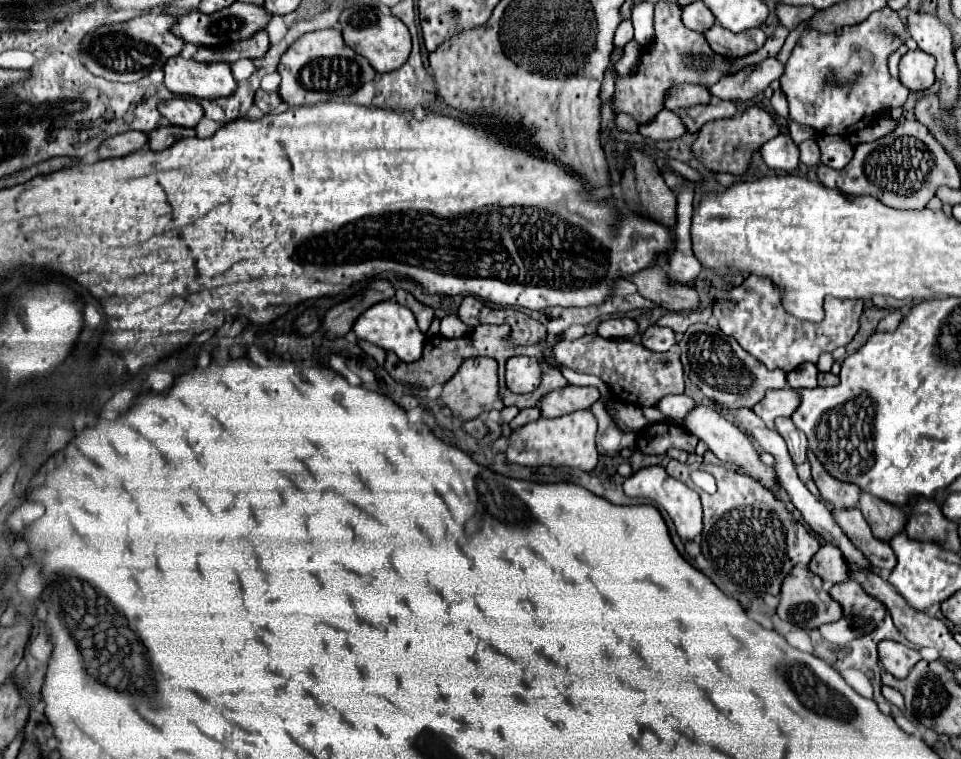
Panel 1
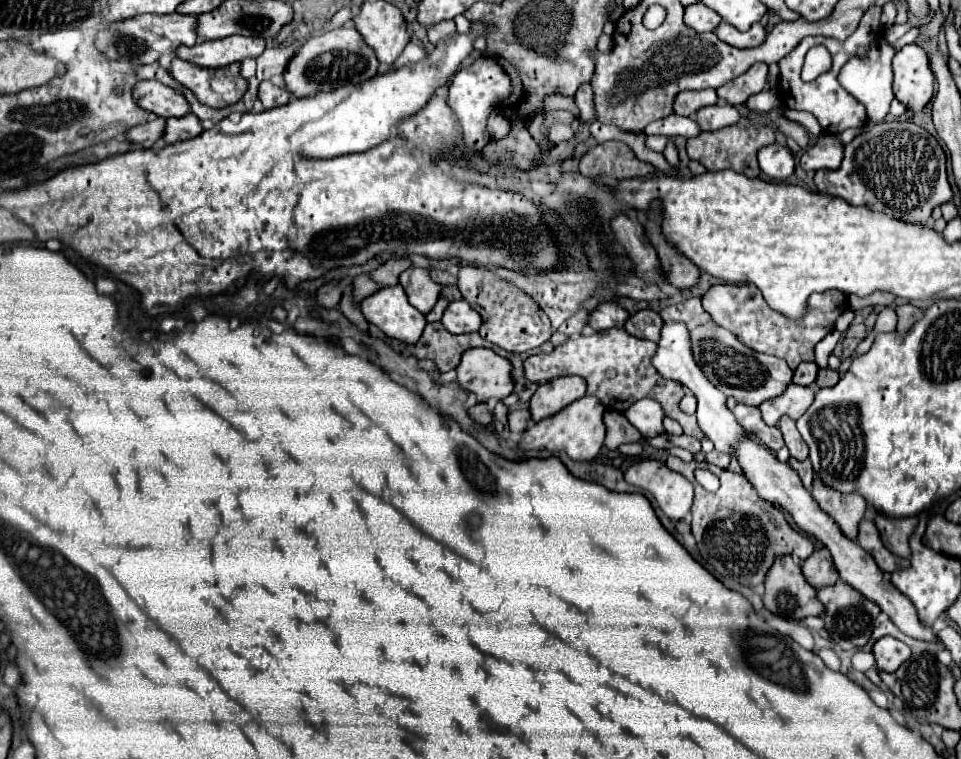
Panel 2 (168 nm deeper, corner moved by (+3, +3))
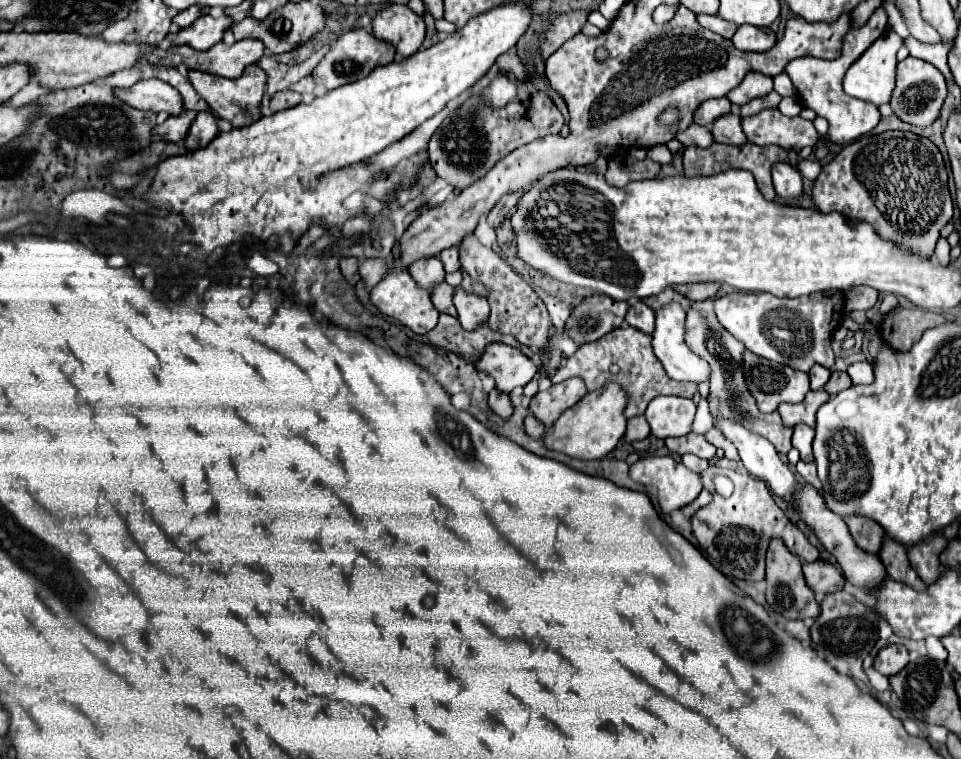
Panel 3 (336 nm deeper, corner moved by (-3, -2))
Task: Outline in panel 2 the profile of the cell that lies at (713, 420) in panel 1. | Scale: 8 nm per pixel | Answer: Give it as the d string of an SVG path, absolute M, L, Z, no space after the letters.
M750 438L742 440L736 446L734 456L738 458L738 462L740 462L746 478L752 482L752 486L758 490L758 494L764 500L768 500L768 502L772 502L776 506L782 506L794 518L794 522L796 522L796 526L800 530L804 530L806 534L814 536L818 542L822 542L830 550L830 554L834 558L834 564L836 564L836 570L840 574L840 580L844 580L846 584L850 584L854 590L858 590L868 600L876 602L880 606L880 610L886 612L890 616L890 620L904 634L908 634L912 638L918 638L918 640L936 640L936 634L932 632L932 628L926 628L926 626L920 624L912 602L894 588L894 584L878 568L878 564L874 562L874 558L870 554L866 554L866 550L862 550L862 546L858 546L856 542L848 540L842 534L842 530L836 526L834 518L826 516L824 510L818 506L818 502L814 502L812 494L802 486L798 472L794 472L786 462L778 462L778 458L764 444L760 444L756 440L750 440Z

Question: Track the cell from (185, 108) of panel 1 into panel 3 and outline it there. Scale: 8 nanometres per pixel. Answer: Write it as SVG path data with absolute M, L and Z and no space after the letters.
M144 79L128 89L114 89L114 93L120 101L140 111L166 111L168 115L180 115L184 111L180 93L160 79Z

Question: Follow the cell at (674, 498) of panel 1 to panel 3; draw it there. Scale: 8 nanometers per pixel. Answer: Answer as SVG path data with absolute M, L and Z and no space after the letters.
M672 457L640 459L630 467L630 477L636 483L656 487L658 505L666 515L686 507L702 491L700 475L676 463Z

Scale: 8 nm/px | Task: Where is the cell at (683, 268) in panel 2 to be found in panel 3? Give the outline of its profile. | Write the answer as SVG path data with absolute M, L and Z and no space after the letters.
M690 283L690 285L672 285L674 291L682 293L684 297L688 297L690 301L706 301L710 297L716 295L720 283L712 285L712 283Z

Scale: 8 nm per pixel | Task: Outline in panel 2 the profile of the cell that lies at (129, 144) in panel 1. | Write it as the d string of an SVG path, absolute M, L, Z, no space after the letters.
M154 118L154 120L146 122L146 124L130 128L126 138L132 144L136 144L138 148L152 148L162 138L164 128L166 128L166 118Z

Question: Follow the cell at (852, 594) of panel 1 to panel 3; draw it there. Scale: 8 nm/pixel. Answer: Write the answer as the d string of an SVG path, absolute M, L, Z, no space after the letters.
M838 591L838 593L830 593L824 597L824 601L820 603L820 617L816 619L812 631L812 641L814 645L820 645L836 655L848 655L848 657L866 657L872 647L878 641L878 623L880 623L880 615L870 609L868 605L864 605L862 601L858 601L852 593L848 591Z

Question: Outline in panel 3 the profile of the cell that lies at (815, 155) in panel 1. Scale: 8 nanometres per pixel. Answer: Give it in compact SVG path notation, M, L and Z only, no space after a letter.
M766 109L754 117L742 117L742 129L748 141L756 145L774 143L794 151L800 151L806 145L816 147L820 141L812 121L802 117L786 117L778 109Z

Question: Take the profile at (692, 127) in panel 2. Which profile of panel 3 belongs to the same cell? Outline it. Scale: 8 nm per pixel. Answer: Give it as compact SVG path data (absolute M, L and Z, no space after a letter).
M692 123L692 125L690 125L688 129L684 129L684 131L678 131L678 133L676 133L676 139L678 139L684 147L688 147L688 145L710 147L710 143L714 141L712 133L710 133L706 127L696 125L696 123Z

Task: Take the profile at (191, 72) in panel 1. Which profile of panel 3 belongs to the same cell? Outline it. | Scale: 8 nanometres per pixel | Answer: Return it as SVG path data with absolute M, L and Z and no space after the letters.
M248 65L244 69L242 77L238 77L238 79L224 79L224 77L200 73L200 71L194 71L194 69L188 71L188 79L190 79L192 87L196 89L196 93L210 105L212 113L230 121L234 127L244 127L244 125L250 125L250 123L260 119L258 107L260 107L260 101L262 101L262 95L264 95L266 77L264 77L264 71L258 65Z

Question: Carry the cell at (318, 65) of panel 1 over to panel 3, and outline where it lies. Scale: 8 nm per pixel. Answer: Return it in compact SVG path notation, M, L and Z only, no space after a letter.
M352 29L352 31L340 35L336 45L314 67L312 77L314 77L314 81L318 85L324 85L326 89L336 89L340 85L346 85L346 83L352 83L352 81L358 81L358 79L366 77L372 69L376 69L376 65L382 67L382 65L392 63L394 59L396 59L394 51L392 51L392 47L388 43L376 39L374 35L366 33L364 29Z

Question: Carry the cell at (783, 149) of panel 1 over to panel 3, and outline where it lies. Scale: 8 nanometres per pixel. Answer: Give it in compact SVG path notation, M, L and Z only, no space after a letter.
M774 163L772 179L774 179L776 195L784 199L792 199L802 193L802 175L790 163Z

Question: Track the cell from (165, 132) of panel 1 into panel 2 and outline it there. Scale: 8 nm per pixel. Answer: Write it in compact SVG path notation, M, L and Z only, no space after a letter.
M190 112L190 114L182 116L182 118L168 118L166 132L164 132L162 140L166 144L174 144L174 142L196 138L198 134L202 134L202 124L200 124L198 116L194 116Z

